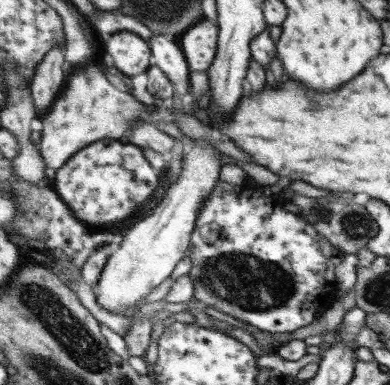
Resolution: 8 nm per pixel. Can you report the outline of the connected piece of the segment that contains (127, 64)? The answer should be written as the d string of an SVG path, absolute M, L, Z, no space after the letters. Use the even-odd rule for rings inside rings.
M120 31L100 40L100 48L104 48L102 52L108 52L112 56L114 68L118 68L122 74L136 76L150 66L148 44L136 34Z

